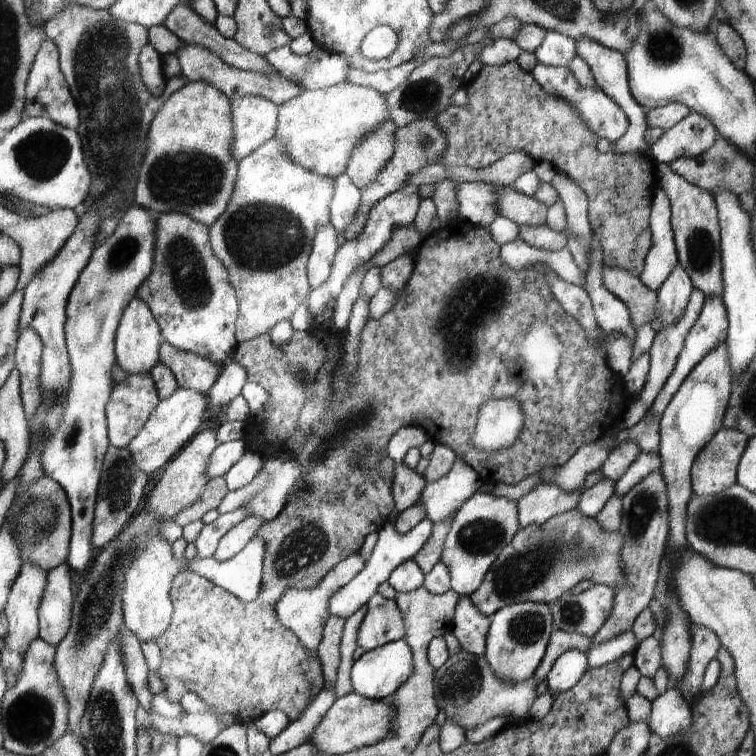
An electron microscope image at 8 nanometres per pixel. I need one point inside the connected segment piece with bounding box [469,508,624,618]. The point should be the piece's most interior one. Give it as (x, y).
(543, 562)

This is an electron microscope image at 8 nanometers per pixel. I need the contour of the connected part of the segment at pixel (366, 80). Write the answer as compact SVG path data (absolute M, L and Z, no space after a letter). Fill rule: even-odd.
M411 59L407 63L400 64L390 70L378 70L378 72L366 72L364 69L352 67L347 75L347 82L353 82L359 86L376 90L380 95L386 96L394 88L406 81L406 77L411 76L412 72L417 68L419 61Z

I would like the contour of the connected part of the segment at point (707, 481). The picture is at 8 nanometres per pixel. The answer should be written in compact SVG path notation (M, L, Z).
M724 427L699 453L692 468L694 495L718 495L737 484L738 466L748 437L738 429Z

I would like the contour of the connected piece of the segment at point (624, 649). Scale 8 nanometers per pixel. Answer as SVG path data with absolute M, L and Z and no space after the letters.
M630 629L622 632L607 642L594 645L589 650L587 656L589 657L590 667L608 665L610 662L624 657L626 654L634 653L637 646L634 634Z

